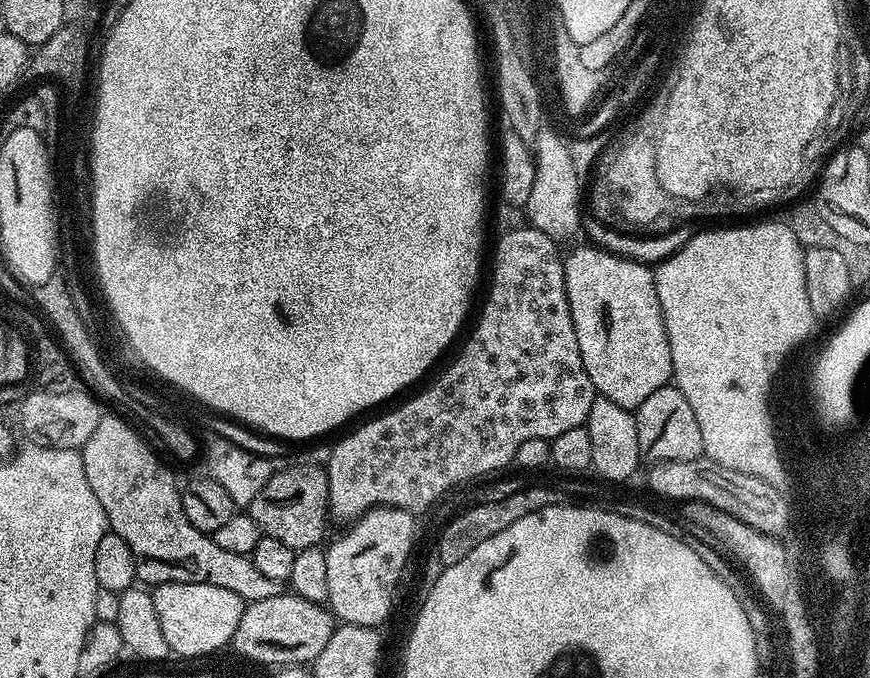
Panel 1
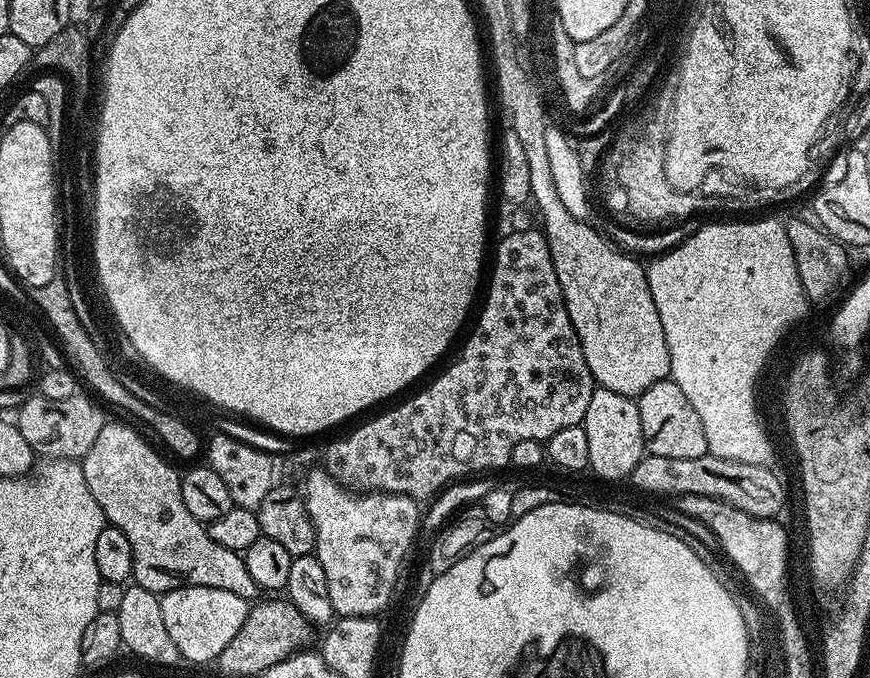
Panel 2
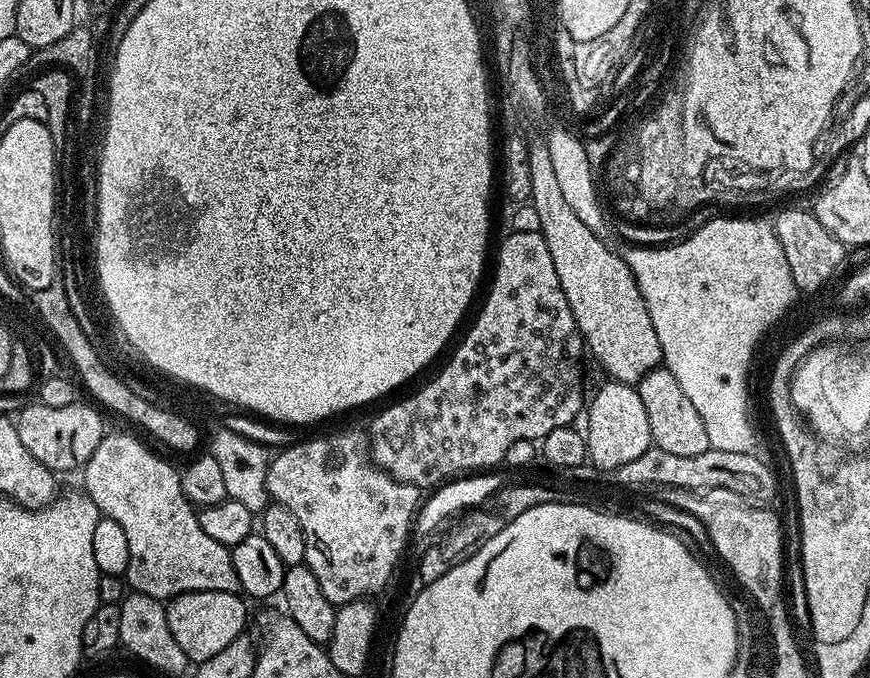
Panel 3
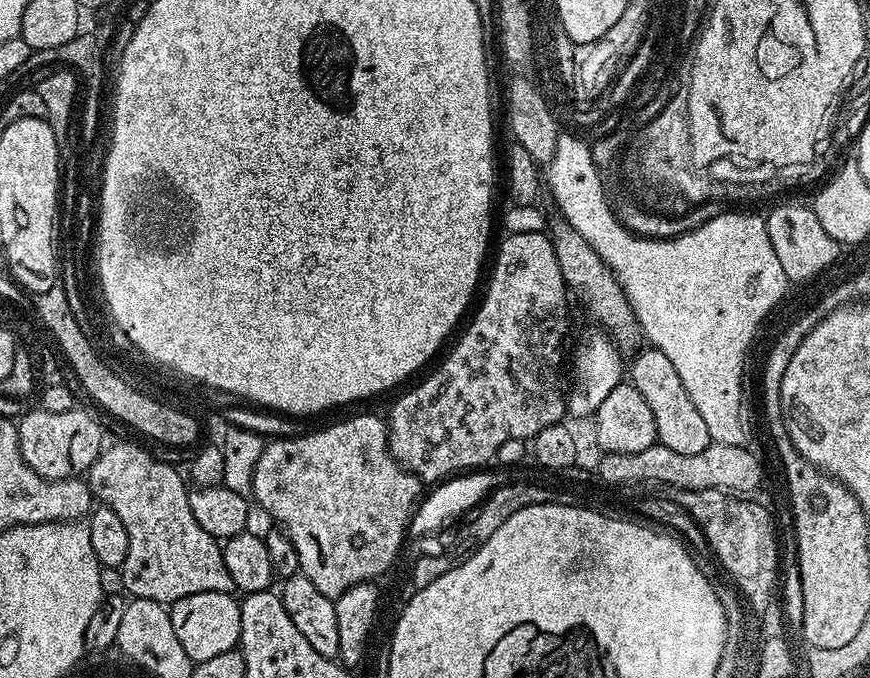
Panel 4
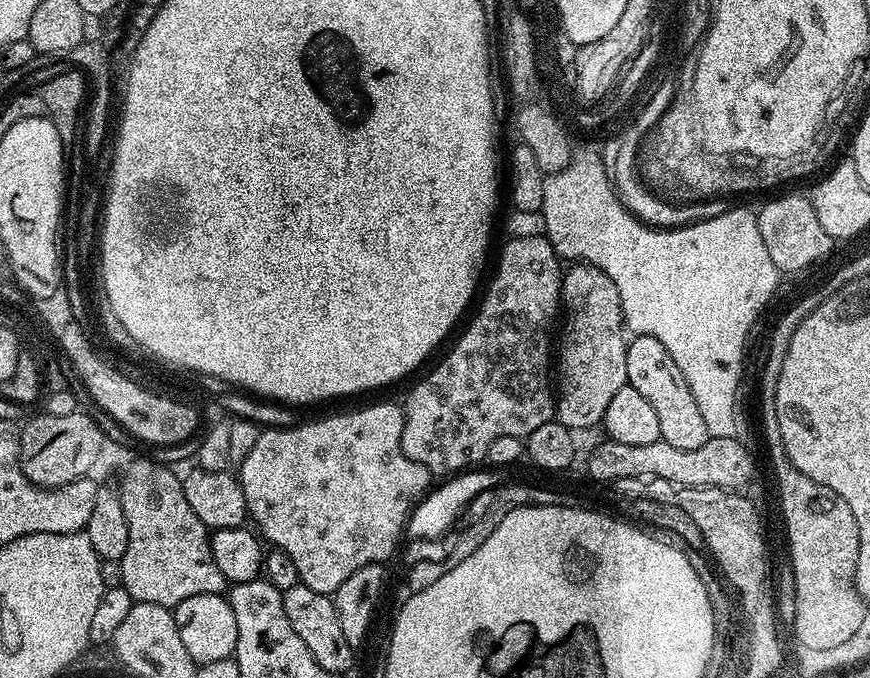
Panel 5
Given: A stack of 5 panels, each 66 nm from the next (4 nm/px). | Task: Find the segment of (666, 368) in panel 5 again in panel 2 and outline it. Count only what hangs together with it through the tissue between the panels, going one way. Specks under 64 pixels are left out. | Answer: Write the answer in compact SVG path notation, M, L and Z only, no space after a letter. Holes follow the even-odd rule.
M671 378L654 382L650 390L643 392L638 398L638 414L642 414L642 438L647 455L658 458L702 458L709 455L702 418L698 418L686 394L682 394Z

